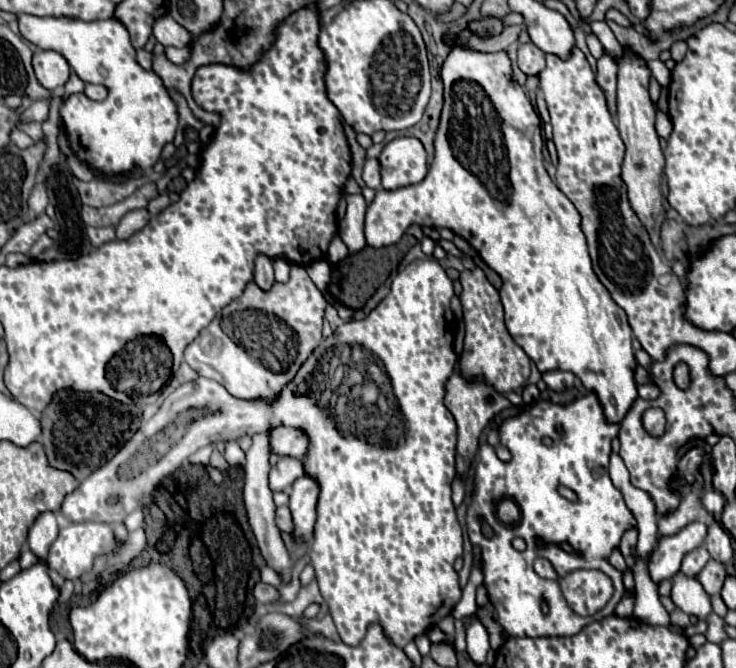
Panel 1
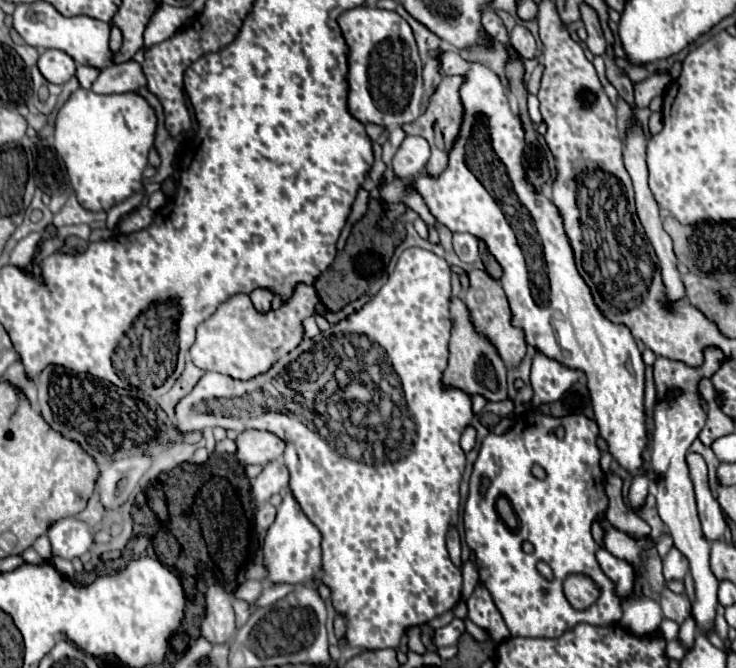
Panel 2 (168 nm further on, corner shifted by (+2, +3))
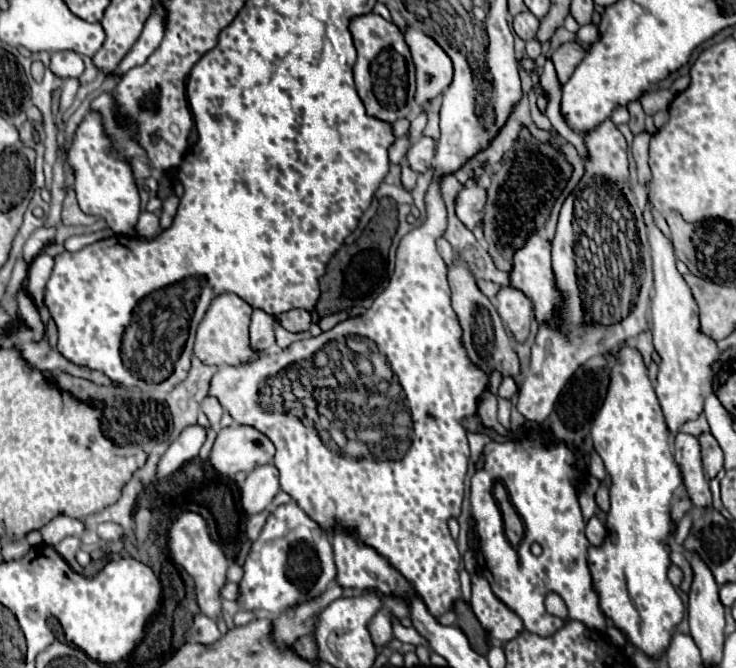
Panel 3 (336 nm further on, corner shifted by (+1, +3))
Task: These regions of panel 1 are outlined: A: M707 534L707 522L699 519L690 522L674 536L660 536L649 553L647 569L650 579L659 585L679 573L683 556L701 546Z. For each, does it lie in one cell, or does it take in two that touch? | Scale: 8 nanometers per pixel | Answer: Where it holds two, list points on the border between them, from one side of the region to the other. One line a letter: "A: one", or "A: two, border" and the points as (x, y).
A: one

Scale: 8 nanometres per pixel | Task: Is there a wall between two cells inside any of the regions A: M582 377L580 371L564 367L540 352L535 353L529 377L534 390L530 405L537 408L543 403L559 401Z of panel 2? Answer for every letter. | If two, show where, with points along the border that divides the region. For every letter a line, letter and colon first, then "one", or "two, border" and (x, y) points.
A: one

